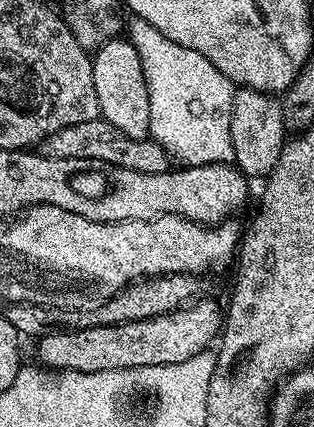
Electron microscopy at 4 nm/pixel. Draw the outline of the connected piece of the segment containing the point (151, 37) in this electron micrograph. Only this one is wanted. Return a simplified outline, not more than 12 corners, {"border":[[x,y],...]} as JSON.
{"border":[[131,16],[150,137],[176,163],[233,159],[236,87]]}

